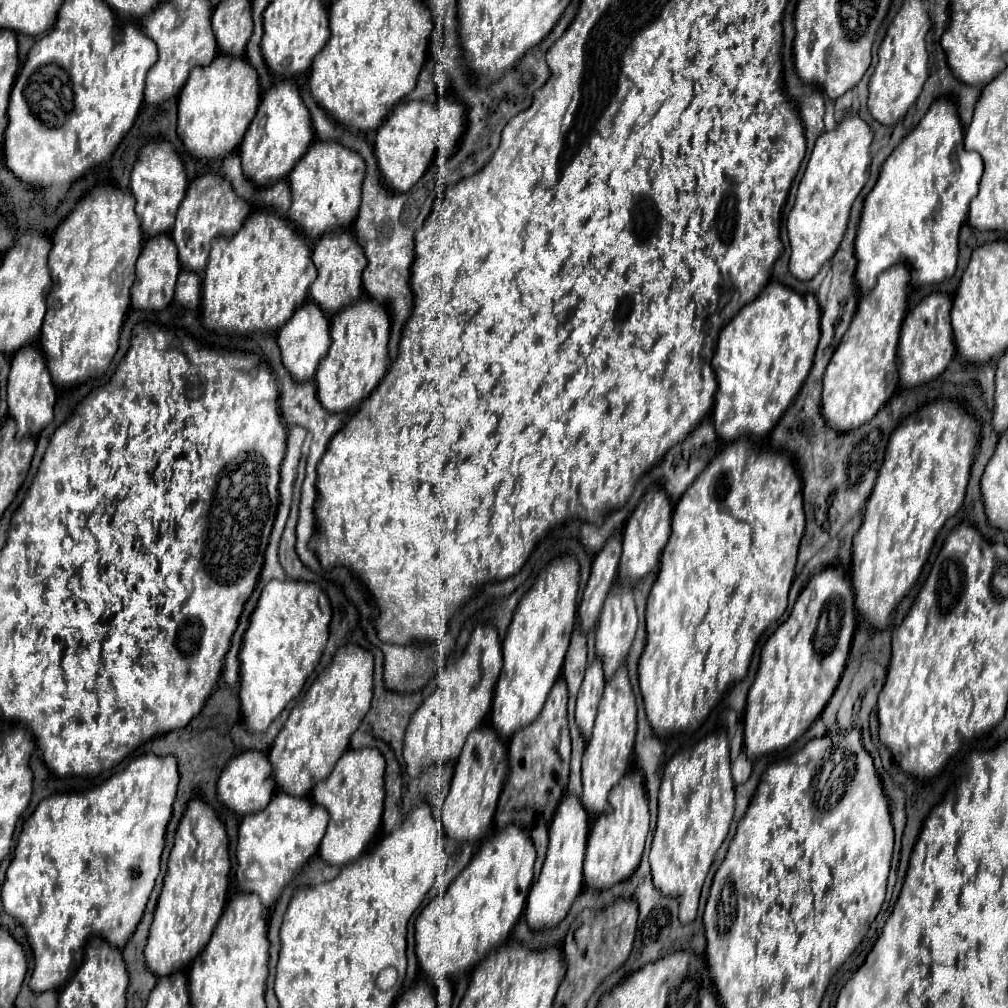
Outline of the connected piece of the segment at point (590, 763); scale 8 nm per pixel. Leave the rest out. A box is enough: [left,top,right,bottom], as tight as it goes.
[581,666,637,814]

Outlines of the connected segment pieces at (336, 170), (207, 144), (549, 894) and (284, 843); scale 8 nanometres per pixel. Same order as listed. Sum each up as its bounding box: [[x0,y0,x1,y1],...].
[[289,140,365,238],[177,56,261,160],[527,792,589,930],[237,792,329,908]]

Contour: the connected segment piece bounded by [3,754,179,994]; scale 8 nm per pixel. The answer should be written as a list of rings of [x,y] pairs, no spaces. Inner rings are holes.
[[[145,754],[135,758],[125,770],[83,794],[51,794],[39,802],[37,810],[25,820],[13,850],[11,866],[3,882],[3,906],[9,916],[19,920],[35,956],[35,970],[29,988],[35,994],[59,990],[81,962],[87,938],[101,936],[109,944],[123,948],[139,924],[149,894],[159,874],[159,860],[165,846],[165,830],[177,792],[175,756]]]

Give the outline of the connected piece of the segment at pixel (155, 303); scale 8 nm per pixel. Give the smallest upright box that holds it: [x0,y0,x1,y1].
[131,232,181,310]

